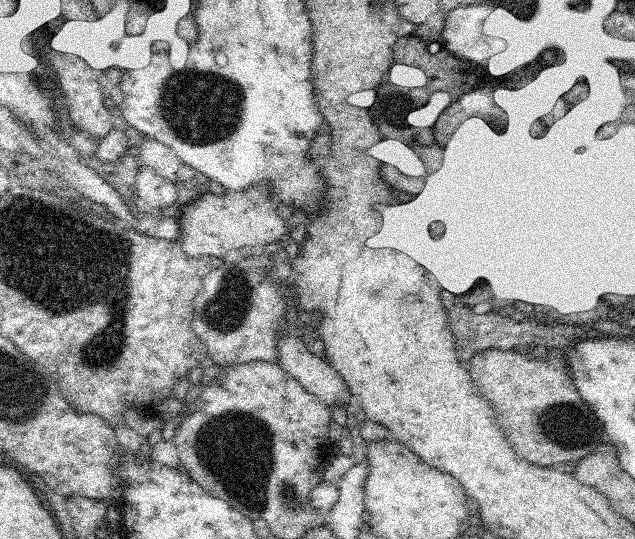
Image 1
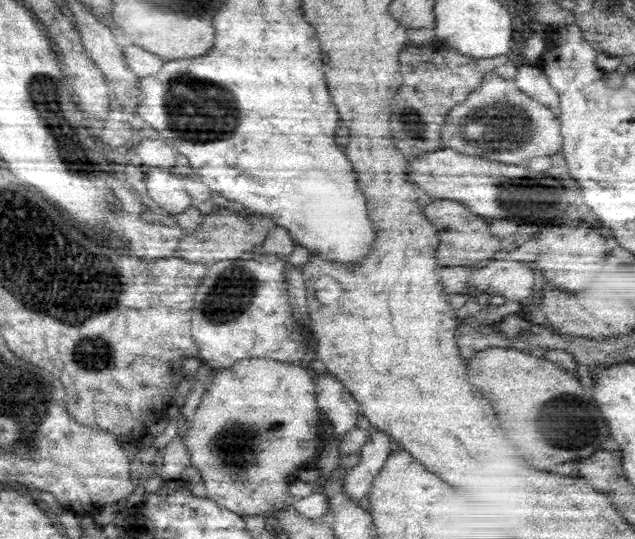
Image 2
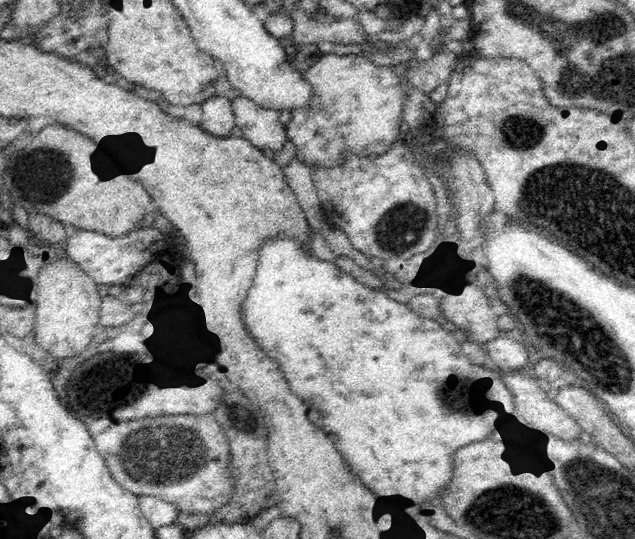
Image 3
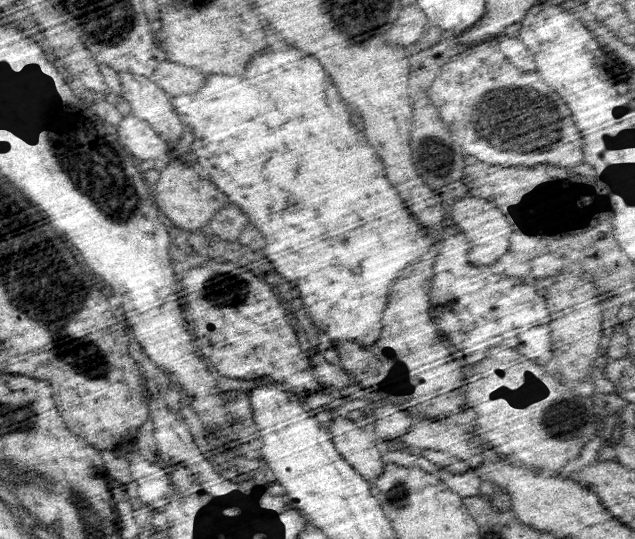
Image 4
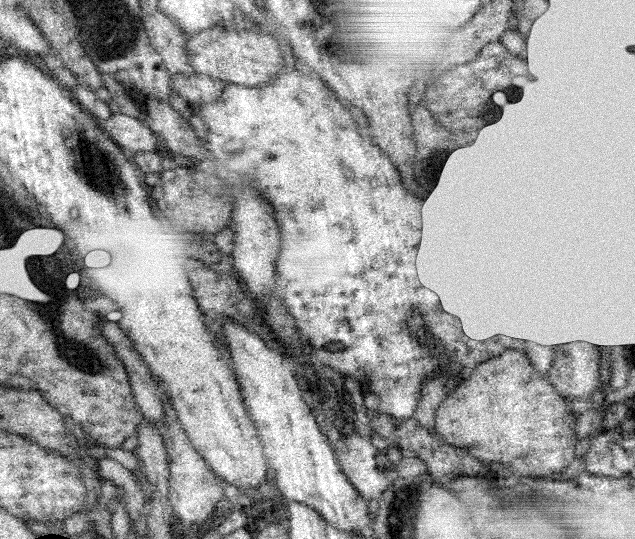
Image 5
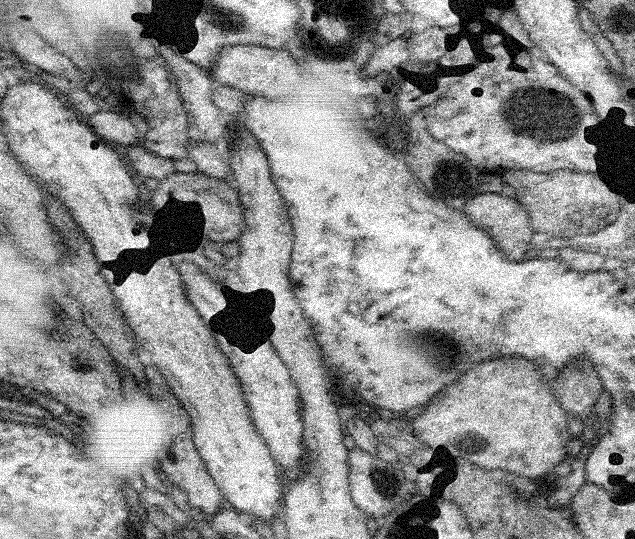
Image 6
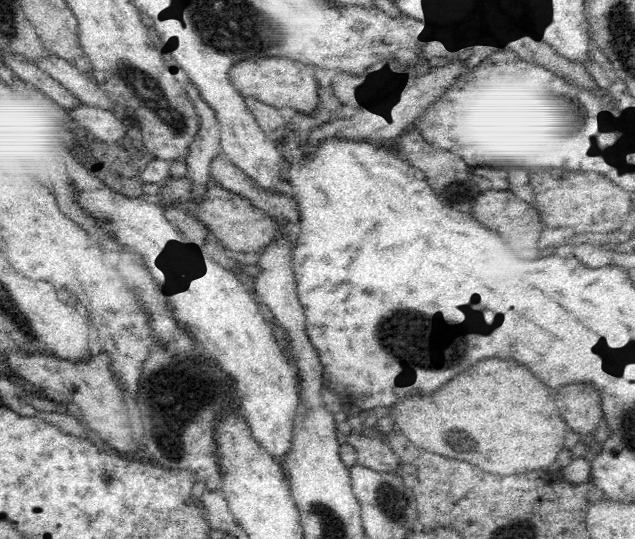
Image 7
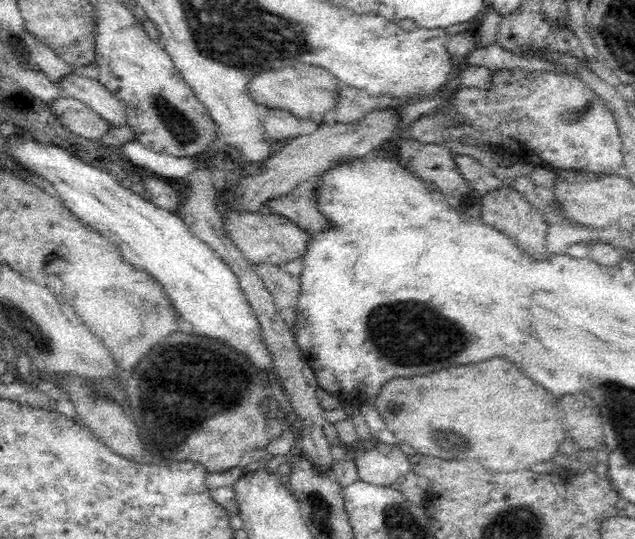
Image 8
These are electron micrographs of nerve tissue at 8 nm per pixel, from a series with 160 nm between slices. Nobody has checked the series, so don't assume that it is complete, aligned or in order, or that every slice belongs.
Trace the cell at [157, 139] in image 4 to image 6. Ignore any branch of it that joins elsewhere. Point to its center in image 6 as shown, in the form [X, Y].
[110, 126]

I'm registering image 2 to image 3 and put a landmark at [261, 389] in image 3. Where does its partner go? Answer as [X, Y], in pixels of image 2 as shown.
[398, 165]

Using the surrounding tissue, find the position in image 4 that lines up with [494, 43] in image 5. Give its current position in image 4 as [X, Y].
[494, 43]

